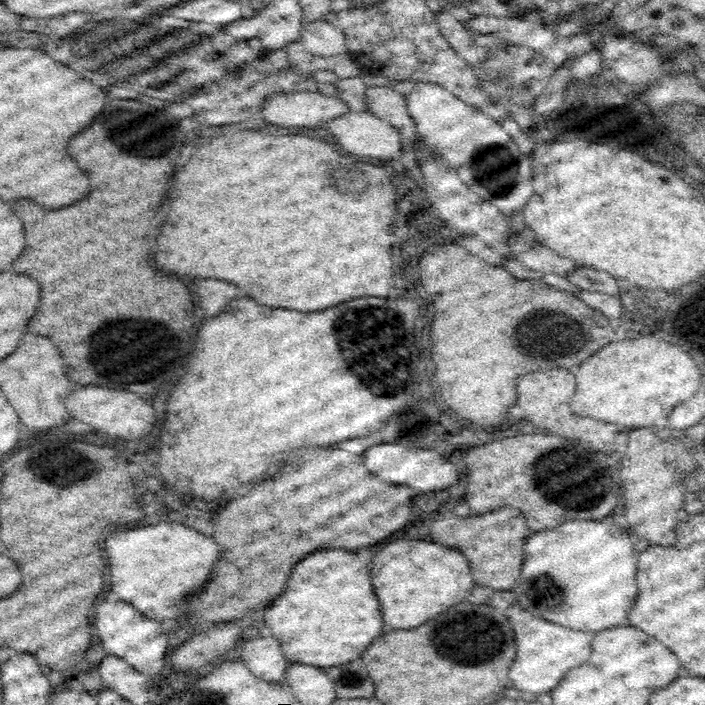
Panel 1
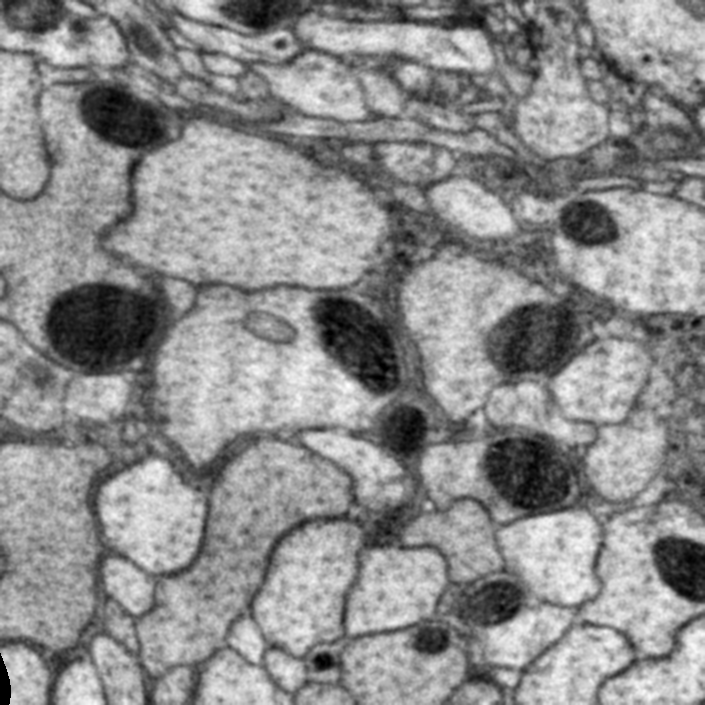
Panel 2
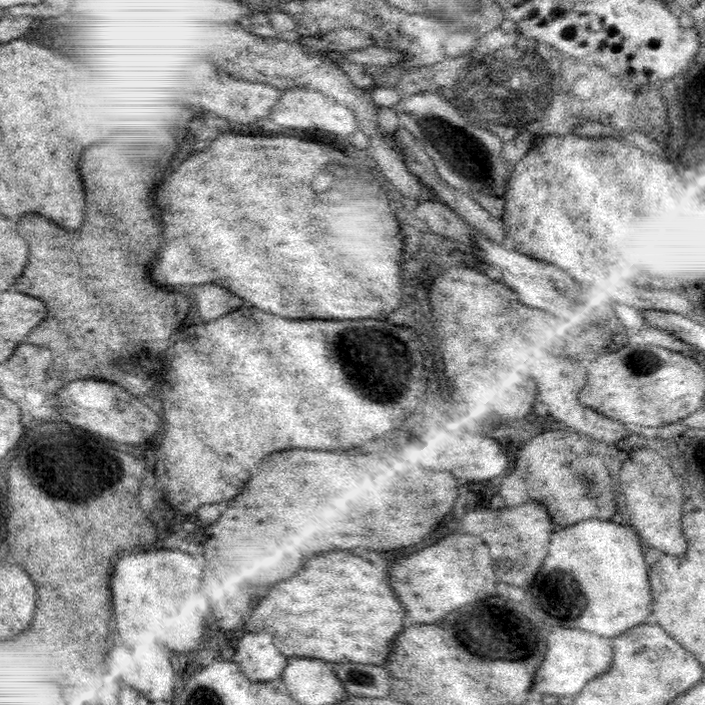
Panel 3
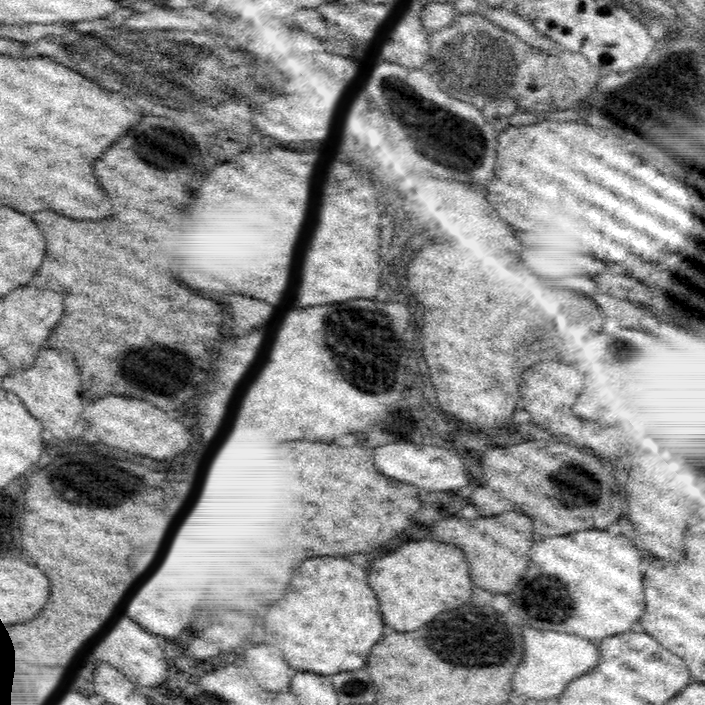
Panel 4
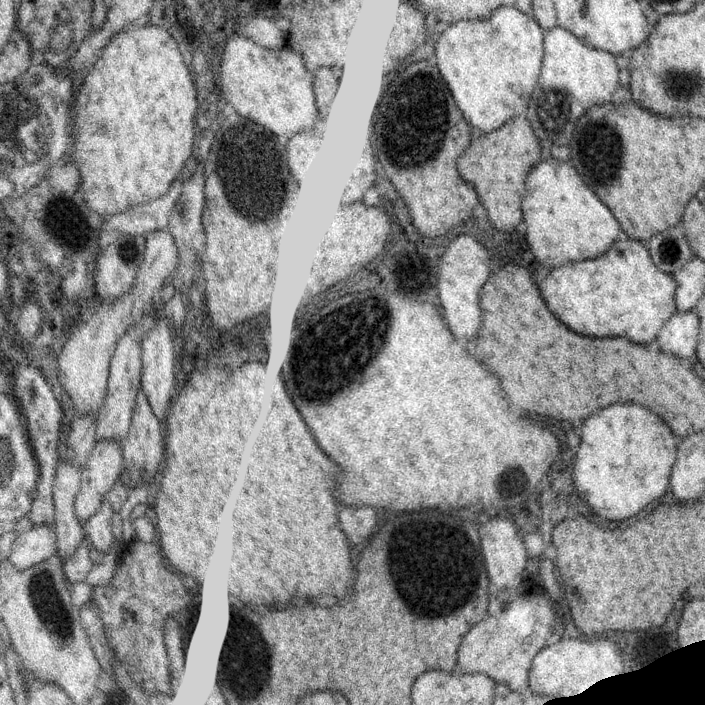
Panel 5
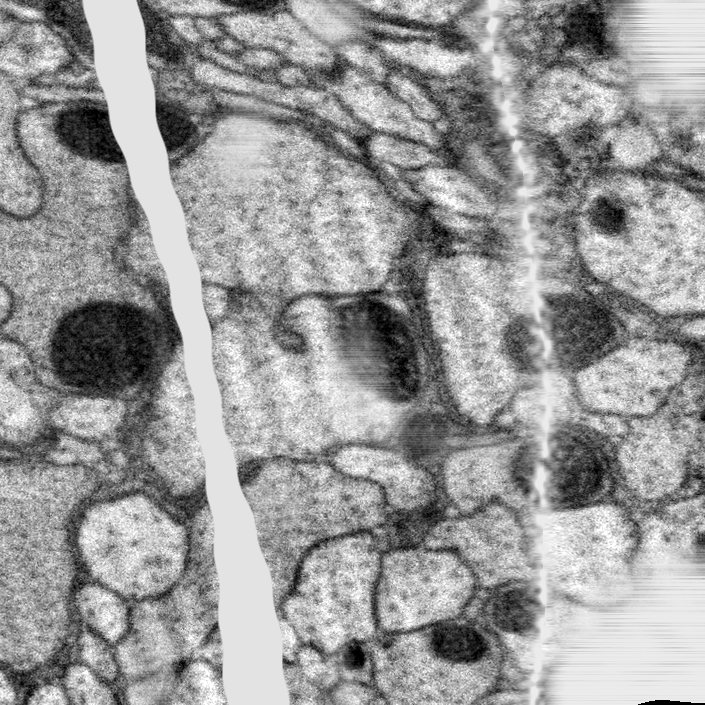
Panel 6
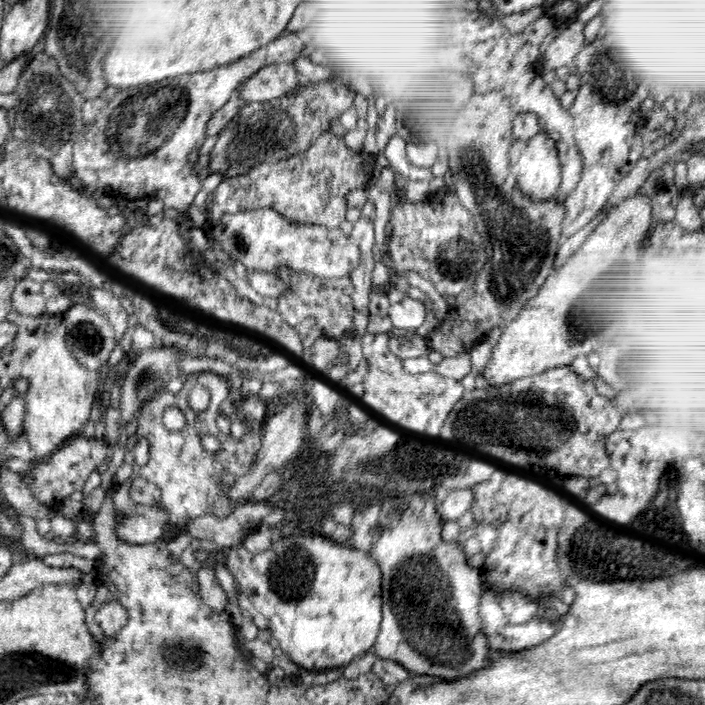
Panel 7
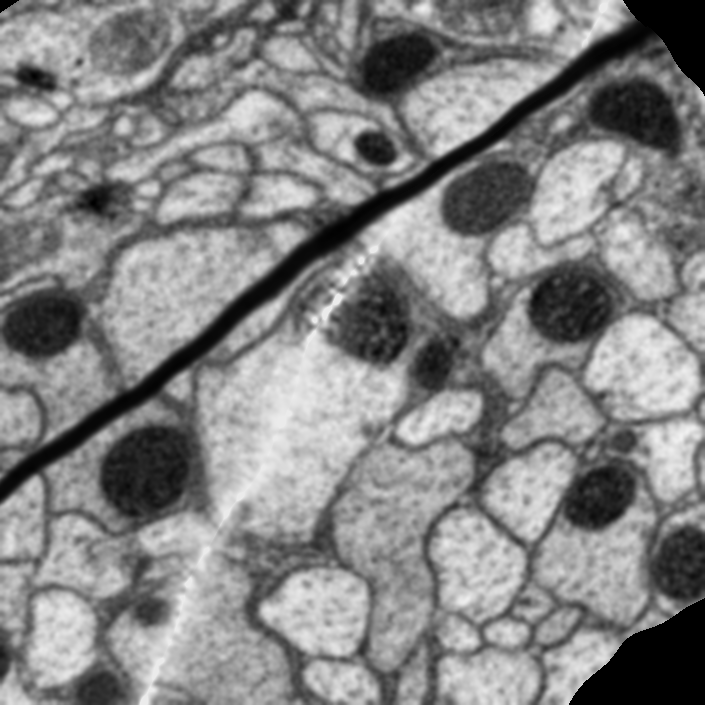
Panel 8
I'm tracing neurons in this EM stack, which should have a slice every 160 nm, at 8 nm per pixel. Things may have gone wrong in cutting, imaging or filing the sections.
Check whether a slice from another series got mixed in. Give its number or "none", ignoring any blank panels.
7

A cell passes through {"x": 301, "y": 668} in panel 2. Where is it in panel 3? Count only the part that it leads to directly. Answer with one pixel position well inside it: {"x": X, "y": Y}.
{"x": 309, "y": 679}

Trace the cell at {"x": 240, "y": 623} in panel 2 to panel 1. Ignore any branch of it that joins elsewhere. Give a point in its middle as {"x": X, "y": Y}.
{"x": 263, "y": 655}

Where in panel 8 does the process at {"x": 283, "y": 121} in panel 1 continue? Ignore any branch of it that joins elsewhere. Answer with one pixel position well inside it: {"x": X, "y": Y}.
{"x": 210, "y": 193}

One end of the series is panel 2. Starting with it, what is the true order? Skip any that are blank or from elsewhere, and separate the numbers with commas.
2, 6, 5, 8, 1, 4, 3

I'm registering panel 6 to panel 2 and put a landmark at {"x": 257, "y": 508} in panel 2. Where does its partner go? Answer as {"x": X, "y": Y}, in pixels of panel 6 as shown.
{"x": 279, "y": 522}

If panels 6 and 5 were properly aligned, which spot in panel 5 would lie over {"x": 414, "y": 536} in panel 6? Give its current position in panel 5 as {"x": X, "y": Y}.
{"x": 518, "y": 246}

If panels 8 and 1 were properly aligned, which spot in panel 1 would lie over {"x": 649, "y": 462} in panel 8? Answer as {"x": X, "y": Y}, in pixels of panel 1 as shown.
{"x": 520, "y": 644}

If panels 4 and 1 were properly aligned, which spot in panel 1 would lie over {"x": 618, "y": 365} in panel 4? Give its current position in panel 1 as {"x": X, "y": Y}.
{"x": 633, "y": 373}

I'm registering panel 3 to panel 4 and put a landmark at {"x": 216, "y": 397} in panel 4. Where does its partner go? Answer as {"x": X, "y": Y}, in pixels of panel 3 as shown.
{"x": 175, "y": 382}

